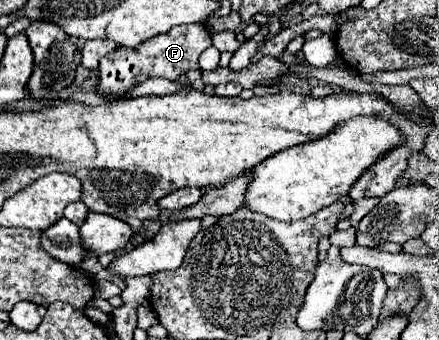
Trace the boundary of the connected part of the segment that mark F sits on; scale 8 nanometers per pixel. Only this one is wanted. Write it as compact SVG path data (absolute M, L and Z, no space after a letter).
M177 25L169 33L161 37L153 37L145 41L145 45L137 45L135 49L115 49L99 61L99 77L97 77L97 93L109 97L111 101L121 99L129 89L143 83L149 77L165 77L169 81L177 81L191 69L199 69L197 57L201 51L211 47L211 35L205 25Z

